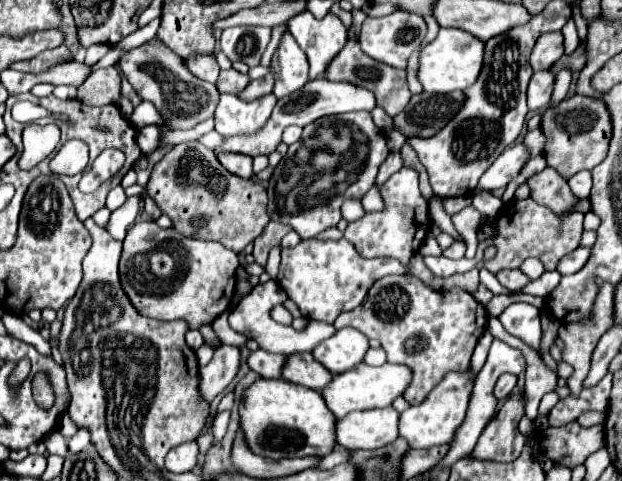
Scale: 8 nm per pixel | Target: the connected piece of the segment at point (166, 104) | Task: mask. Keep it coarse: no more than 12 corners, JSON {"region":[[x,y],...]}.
{"region":[[154,38],[120,60],[160,132],[214,116],[218,90]]}

